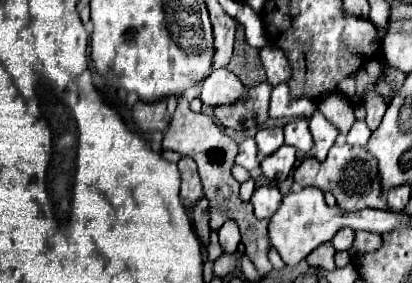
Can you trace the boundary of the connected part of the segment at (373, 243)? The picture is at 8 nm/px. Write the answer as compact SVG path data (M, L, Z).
M358 230L356 236L354 236L354 242L352 242L350 250L348 250L348 254L358 254L358 256L360 256L360 254L364 254L364 252L376 250L380 244L382 244L380 234L376 234L376 232L366 232L366 230Z

